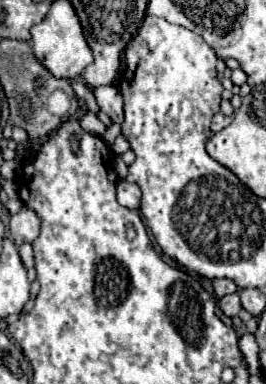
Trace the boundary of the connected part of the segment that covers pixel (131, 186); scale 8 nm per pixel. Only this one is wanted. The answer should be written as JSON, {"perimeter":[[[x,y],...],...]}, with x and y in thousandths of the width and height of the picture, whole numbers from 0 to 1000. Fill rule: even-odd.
{"perimeter":[[[455,466],[440,477],[440,523],[477,544],[515,544],[530,523],[530,492],[508,477],[477,477]]]}

